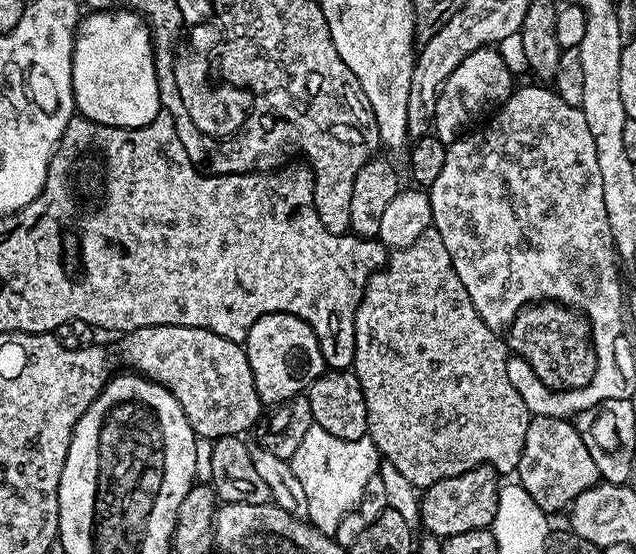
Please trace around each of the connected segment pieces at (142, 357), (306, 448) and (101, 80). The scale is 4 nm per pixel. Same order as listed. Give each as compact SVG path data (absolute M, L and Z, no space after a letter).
M169 324L135 328L121 340L124 341L120 344L120 356L132 367L129 369L170 390L178 406L182 406L182 414L186 414L197 437L213 441L220 440L224 436L240 436L250 431L259 420L261 423L262 405L258 398L258 390L254 390L254 374L250 370L250 362L246 358L243 347L233 340L222 338L205 328Z
M314 426L306 430L306 438L302 438L302 446L294 450L290 463L306 490L309 502L307 519L320 532L333 534L342 518L359 509L366 484L381 471L382 457L371 439L334 438L334 434L326 434L326 430Z
M92 12L81 19L72 47L72 99L74 108L85 120L93 120L102 126L137 128L146 126L162 111L158 78L156 77L156 53L152 46L152 33L139 12Z

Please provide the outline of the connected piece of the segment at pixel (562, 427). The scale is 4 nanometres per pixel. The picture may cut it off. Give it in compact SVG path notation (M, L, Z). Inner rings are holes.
M533 415L528 422L526 442L522 446L522 458L518 462L515 475L518 482L534 498L534 502L545 514L567 509L586 490L590 490L600 480L600 472L586 450L586 442L578 434L571 419L558 416Z

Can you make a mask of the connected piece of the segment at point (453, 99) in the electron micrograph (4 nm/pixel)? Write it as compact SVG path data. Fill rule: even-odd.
M489 46L466 54L466 58L462 58L462 62L458 62L458 66L450 74L450 78L446 78L446 82L438 94L434 121L434 134L446 146L459 140L489 114L495 113L500 105L506 103L512 96L514 74L512 78L512 72L508 69L507 62L496 52L499 51L495 47Z

